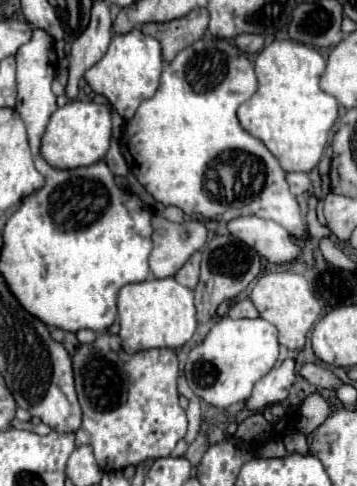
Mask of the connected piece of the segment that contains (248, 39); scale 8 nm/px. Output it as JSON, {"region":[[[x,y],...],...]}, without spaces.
{"region":[[[240,34],[240,36],[236,36],[234,42],[246,54],[256,54],[264,46],[264,38],[260,34]]]}

